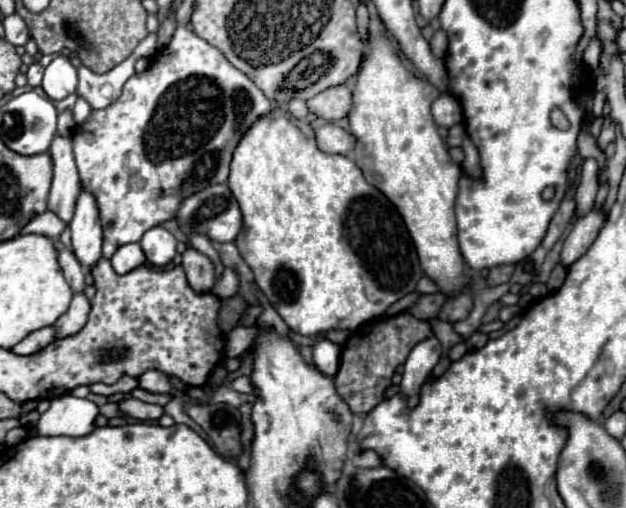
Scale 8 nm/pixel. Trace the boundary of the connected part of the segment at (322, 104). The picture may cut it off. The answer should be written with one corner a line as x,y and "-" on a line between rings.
340,84
340,86
328,88
328,90
316,94
306,104
308,104
308,110
312,114
316,114
318,118
340,120
340,118
348,116
348,112
350,112
352,92
350,92
350,88
346,84

